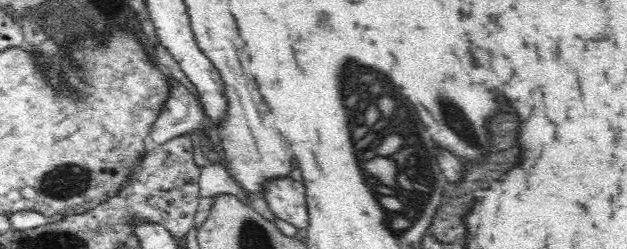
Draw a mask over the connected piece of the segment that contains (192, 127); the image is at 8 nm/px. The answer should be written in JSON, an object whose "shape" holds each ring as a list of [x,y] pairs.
{"shape":[[[174,80],[171,87],[171,96],[165,103],[165,110],[161,111],[159,118],[151,129],[150,139],[153,144],[165,144],[175,137],[188,136],[193,133],[200,135],[204,131],[204,121],[206,121],[206,115],[199,109],[199,103],[196,101],[194,94]]]}

